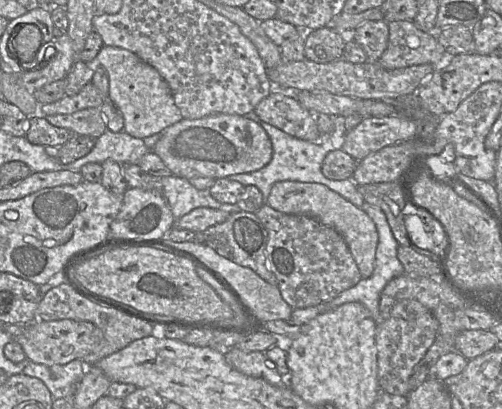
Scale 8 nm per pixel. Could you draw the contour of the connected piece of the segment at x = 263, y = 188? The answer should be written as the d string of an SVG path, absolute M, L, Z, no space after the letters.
M254 111L243 116L256 122L266 131L272 143L272 159L266 166L257 171L234 174L225 178L236 180L244 187L248 185L256 186L262 193L263 204L267 203L268 196L274 183L279 181L299 181L323 184L340 194L355 206L361 208L365 201L358 191L357 184L351 178L345 180L331 180L326 178L321 171L322 163L326 155L330 151L342 149L346 136L346 128L344 126L345 117L336 117L336 127L331 134L320 135L320 138L316 141L309 142L293 137L275 126L262 121Z

